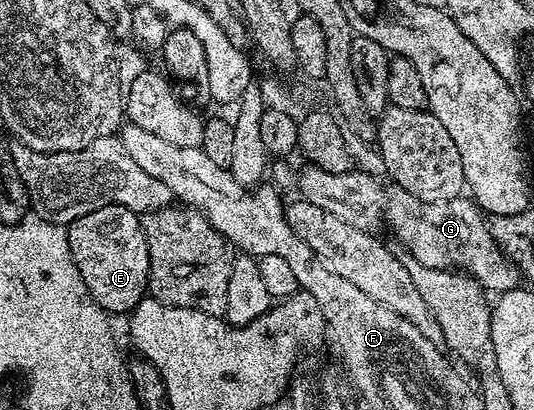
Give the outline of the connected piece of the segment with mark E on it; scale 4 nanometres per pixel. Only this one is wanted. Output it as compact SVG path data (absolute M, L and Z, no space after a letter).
M108 204L75 218L67 231L71 258L75 258L75 266L79 266L91 298L110 314L132 313L135 305L146 299L149 286L149 255L141 216L127 206Z

